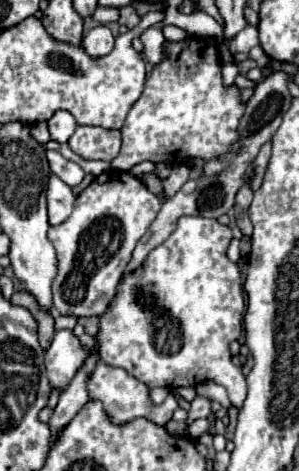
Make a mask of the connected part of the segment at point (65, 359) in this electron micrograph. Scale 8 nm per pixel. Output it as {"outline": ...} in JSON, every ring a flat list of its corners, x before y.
{"outline":[[68,329,56,331,44,359,50,385,58,389,66,389,66,385,70,383,82,361,88,357,88,353,90,351,80,345,78,337,74,337,72,331]]}

